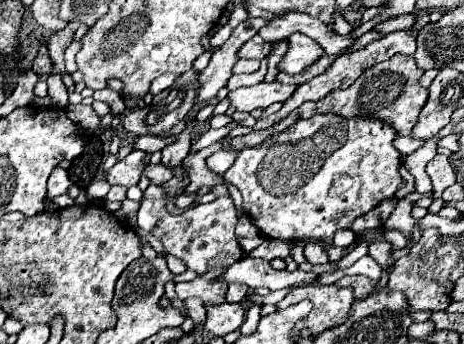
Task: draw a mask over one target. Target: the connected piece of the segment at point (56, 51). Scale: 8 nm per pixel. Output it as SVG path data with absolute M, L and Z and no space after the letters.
M68 26L60 32L56 32L50 42L48 42L48 52L50 52L50 58L54 62L54 68L58 70L58 74L62 76L66 72L64 68L64 50L70 46L70 42L74 40L74 28Z

